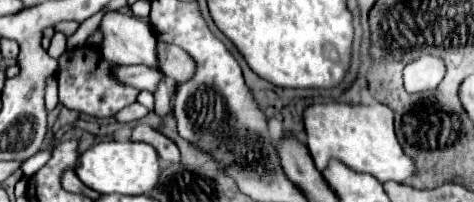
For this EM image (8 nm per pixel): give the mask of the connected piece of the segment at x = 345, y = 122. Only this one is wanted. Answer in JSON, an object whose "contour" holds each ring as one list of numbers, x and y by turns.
{"contour":[[310,105,304,109,304,129,308,137,308,151,320,171,328,165,330,157,334,157,354,171,374,175,380,183,400,183,414,173,412,159,404,155,394,135,394,115,386,105]]}

